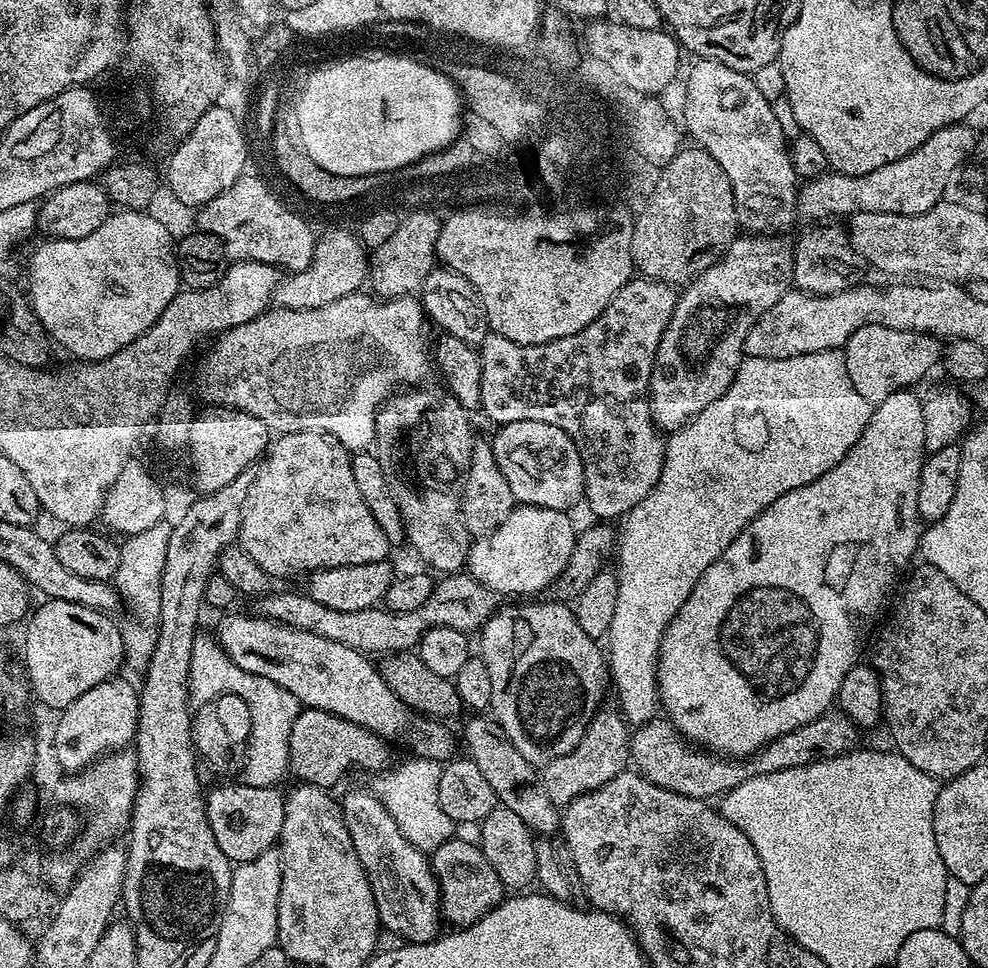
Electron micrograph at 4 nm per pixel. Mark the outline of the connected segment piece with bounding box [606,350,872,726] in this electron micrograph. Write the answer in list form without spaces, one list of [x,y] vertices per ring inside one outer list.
[[[843,351],[815,352],[794,358],[782,358],[781,360],[749,356],[740,361],[740,368],[736,371],[736,377],[730,390],[726,390],[726,394],[722,394],[722,398],[718,398],[718,402],[710,402],[710,406],[706,406],[706,410],[702,410],[702,414],[698,414],[689,424],[684,424],[677,432],[671,433],[667,437],[664,446],[662,474],[658,478],[654,490],[650,490],[650,494],[646,494],[646,498],[642,498],[642,502],[638,502],[638,506],[631,508],[628,515],[623,517],[624,532],[622,528],[618,536],[618,556],[620,552],[624,561],[621,562],[620,568],[618,567],[620,577],[618,603],[614,606],[614,619],[610,621],[610,630],[606,637],[606,656],[611,685],[614,688],[616,686],[617,690],[620,691],[618,707],[629,725],[645,724],[657,715],[660,708],[660,691],[656,685],[656,663],[660,653],[662,634],[666,630],[666,626],[678,614],[678,610],[686,602],[686,598],[690,598],[690,590],[694,590],[700,575],[723,554],[726,546],[730,546],[730,542],[734,542],[734,538],[738,538],[740,531],[751,520],[758,518],[758,514],[762,514],[762,510],[766,510],[766,506],[770,506],[782,494],[822,478],[822,474],[826,474],[828,467],[842,462],[842,458],[846,458],[846,454],[852,449],[854,441],[860,437],[862,430],[868,425],[871,413],[872,408],[866,402],[866,398],[862,398],[860,391],[850,382],[850,374],[846,370]]]

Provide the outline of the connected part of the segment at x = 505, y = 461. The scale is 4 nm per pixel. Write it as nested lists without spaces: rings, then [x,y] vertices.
[[[510,422],[499,425],[497,434],[490,440],[490,447],[502,474],[506,474],[506,482],[510,482],[510,490],[520,504],[529,504],[539,508],[549,508],[559,512],[568,512],[576,503],[584,500],[584,467],[582,458],[574,446],[574,442],[558,426],[550,426],[546,422]]]

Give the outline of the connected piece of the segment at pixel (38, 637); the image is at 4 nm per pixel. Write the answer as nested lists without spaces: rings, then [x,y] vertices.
[[[45,599],[43,603],[27,621],[22,667],[28,674],[31,695],[48,708],[63,710],[74,698],[82,698],[90,686],[119,673],[116,671],[124,664],[124,638],[111,615],[74,602]]]

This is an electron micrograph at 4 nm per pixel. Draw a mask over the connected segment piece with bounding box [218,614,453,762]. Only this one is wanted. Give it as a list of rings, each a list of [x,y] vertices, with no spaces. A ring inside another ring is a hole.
[[[228,616],[220,624],[218,639],[224,648],[224,653],[236,666],[242,666],[255,676],[270,678],[278,686],[288,692],[289,697],[301,700],[304,708],[326,710],[338,718],[346,718],[358,726],[362,726],[378,734],[389,742],[401,740],[409,748],[411,755],[416,758],[447,761],[453,755],[452,736],[448,733],[449,725],[435,718],[419,715],[386,686],[379,667],[371,664],[365,653],[354,650],[350,646],[342,646],[342,642],[330,642],[330,638],[322,638],[319,634],[310,634],[310,630],[298,630],[294,626],[281,624],[279,620],[268,620],[265,616]]]

